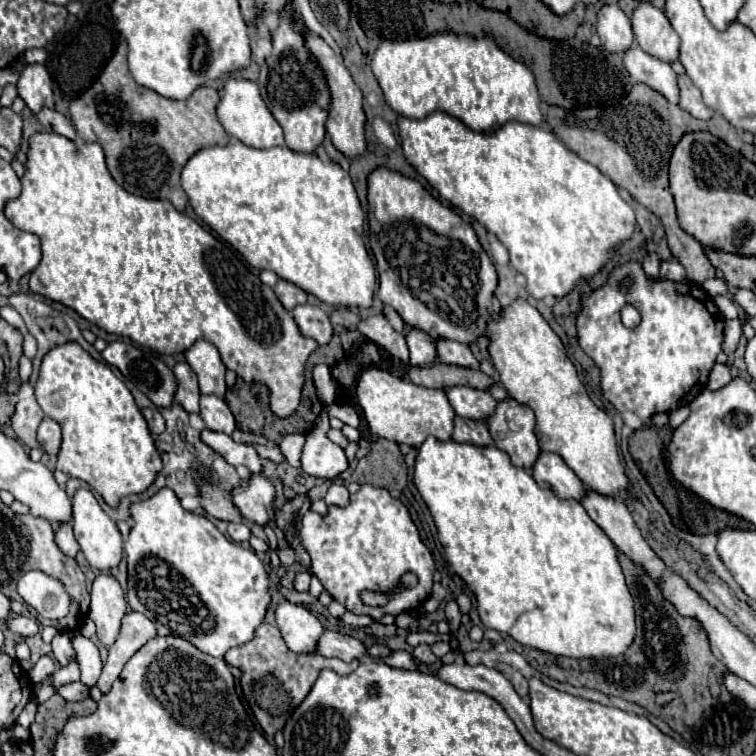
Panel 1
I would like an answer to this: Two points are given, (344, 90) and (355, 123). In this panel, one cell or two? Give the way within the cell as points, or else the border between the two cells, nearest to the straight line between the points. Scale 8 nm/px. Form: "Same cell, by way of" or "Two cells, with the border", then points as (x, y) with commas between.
Same cell, by way of (345, 104), (352, 110)

